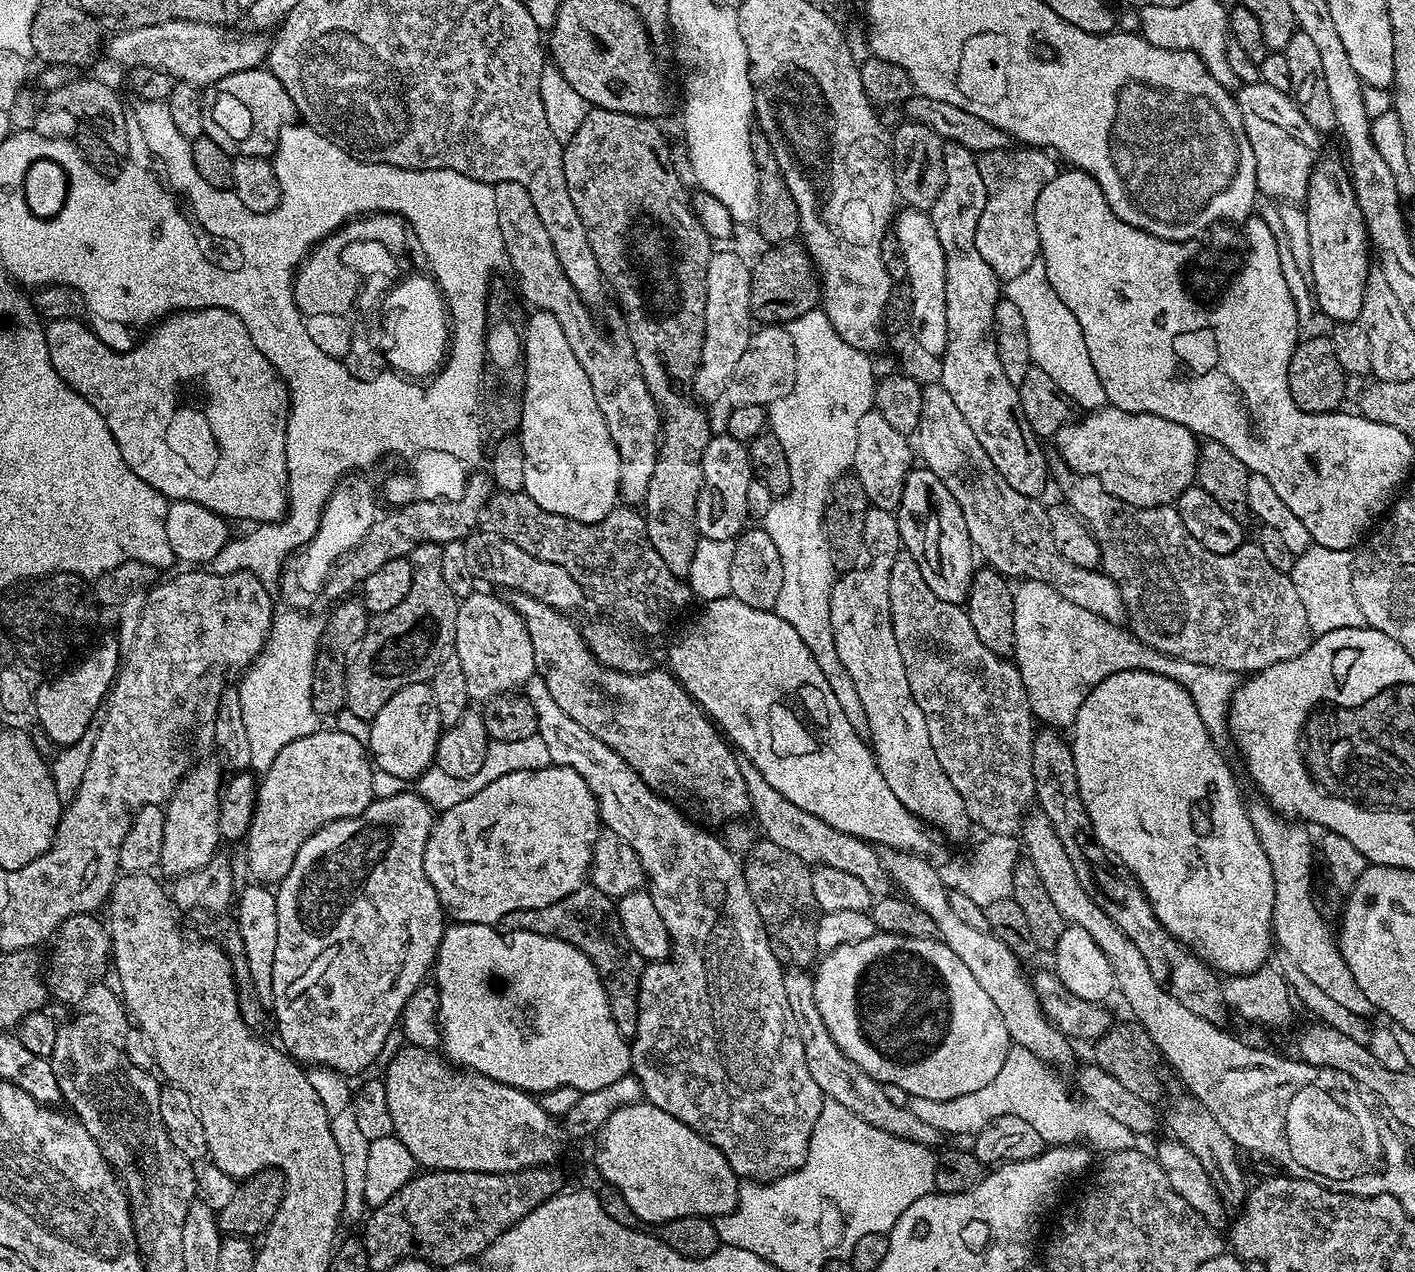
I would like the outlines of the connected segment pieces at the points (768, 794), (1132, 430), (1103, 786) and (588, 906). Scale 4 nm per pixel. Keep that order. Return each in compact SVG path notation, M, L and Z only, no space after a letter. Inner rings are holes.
M740 760L740 773L746 782L748 797L752 803L750 812L760 823L763 837L774 842L781 848L785 848L807 862L810 866L821 866L842 870L843 873L852 874L873 896L889 895L892 890L891 877L884 868L883 859L879 851L869 842L854 835L848 835L842 831L826 826L822 818L814 818L814 814L806 814L799 806L794 806L790 798L782 798L766 778L754 766L754 762Z
M1111 406L1089 411L1085 416L1084 421L1073 419L1062 425L1054 437L1059 459L1066 461L1073 472L1096 476L1110 494L1139 508L1175 505L1182 490L1193 487L1200 444L1187 424Z
M1122 670L1118 674L1110 674L1110 678L1106 678L1102 682L1098 682L1098 686L1087 689L1084 694L1084 701L1076 715L1076 722L1070 729L1070 743L1072 753L1074 754L1074 766L1076 767L1076 777L1078 778L1078 790L1082 794L1082 806L1086 806L1086 814L1090 814L1090 822L1092 823L1092 834L1096 843L1101 844L1123 867L1135 876L1138 883L1142 886L1142 890L1146 894L1146 898L1152 904L1154 914L1158 918L1158 922L1162 922L1162 926L1171 934L1178 943L1184 945L1188 951L1193 952L1198 959L1203 960L1205 964L1211 966L1217 973L1227 974L1231 976L1242 976L1248 972L1256 972L1259 968L1265 967L1269 963L1268 955L1274 950L1274 937L1272 931L1271 911L1274 910L1274 879L1270 870L1269 859L1266 858L1265 851L1258 835L1254 832L1254 826L1248 817L1248 805L1245 797L1240 797L1240 788L1236 785L1236 776L1232 773L1230 765L1224 761L1221 749L1212 741L1212 736L1206 730L1206 726L1202 722L1202 718L1198 714L1198 706L1194 706L1194 698L1190 698L1190 694L1182 686L1178 686L1178 682L1174 682L1170 678L1166 678L1162 674L1150 674L1146 670Z
M581 886L574 890L574 894L566 894L566 898L558 902L550 902L550 906L506 914L500 919L498 927L503 933L533 932L558 938L582 950L582 954L586 954L586 958L590 958L590 962L598 970L600 981L608 995L614 1026L618 1026L625 1038L631 1038L638 1030L638 990L645 961L638 950L630 946L630 938L626 938L626 930L622 930L622 922L616 917L616 905L617 901L602 894L602 890Z

